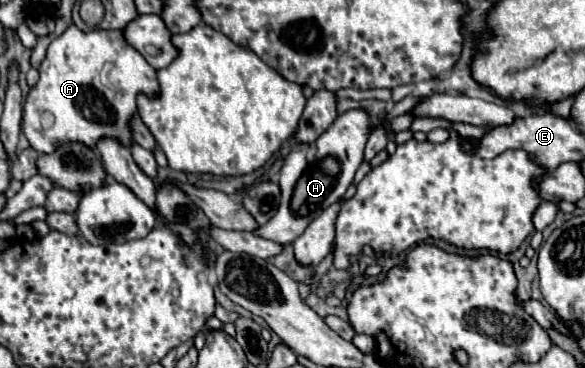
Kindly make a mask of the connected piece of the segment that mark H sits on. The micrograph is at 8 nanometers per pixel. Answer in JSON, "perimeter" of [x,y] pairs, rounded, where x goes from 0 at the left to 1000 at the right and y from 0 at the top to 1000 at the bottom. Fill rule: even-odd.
{"perimeter":[[[603,296],[573,323],[573,334],[535,389],[508,394],[494,410],[480,459],[480,552],[474,579],[432,633],[474,660],[501,660],[525,611],[542,595],[566,552],[573,552],[603,497],[607,465],[621,438],[621,405],[631,372],[631,313],[621,296]]]}

